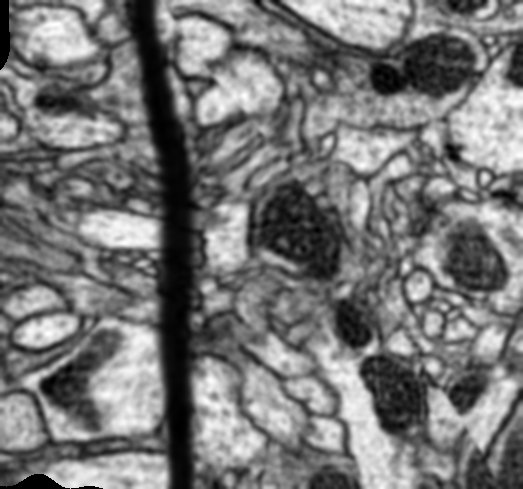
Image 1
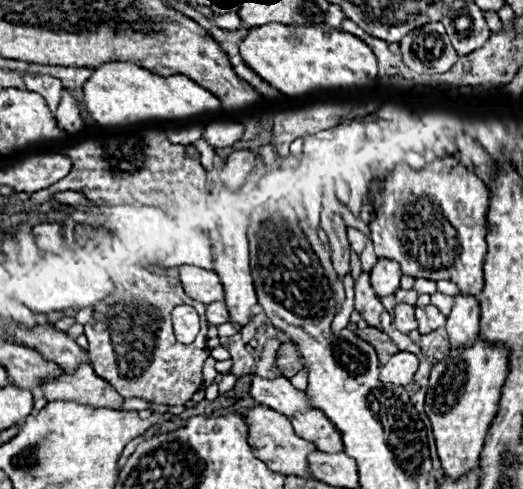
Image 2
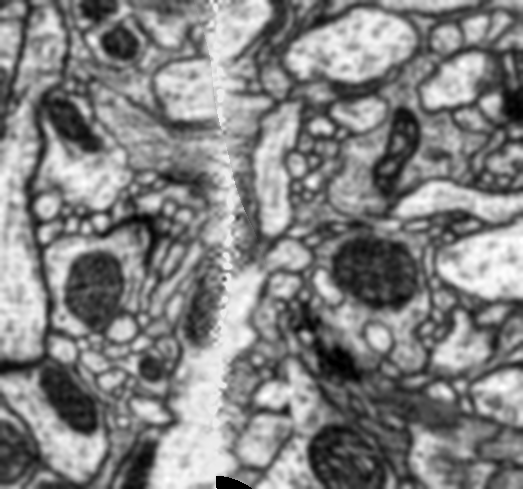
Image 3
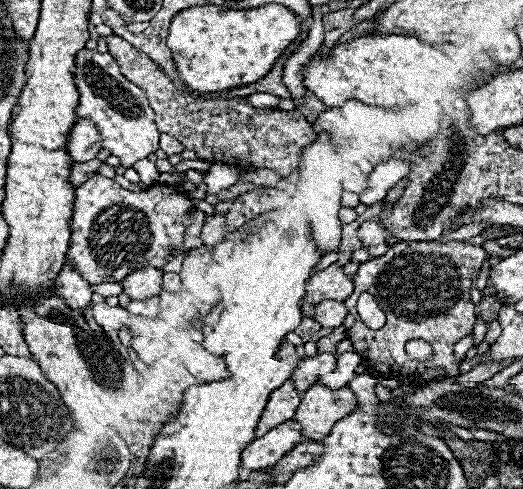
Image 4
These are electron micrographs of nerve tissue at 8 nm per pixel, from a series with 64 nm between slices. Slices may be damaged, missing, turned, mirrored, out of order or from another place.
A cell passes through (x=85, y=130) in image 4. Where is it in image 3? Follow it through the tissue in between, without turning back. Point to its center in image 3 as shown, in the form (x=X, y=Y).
(x=47, y=207)

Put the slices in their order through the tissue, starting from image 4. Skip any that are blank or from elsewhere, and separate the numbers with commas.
4, 3, 2, 1

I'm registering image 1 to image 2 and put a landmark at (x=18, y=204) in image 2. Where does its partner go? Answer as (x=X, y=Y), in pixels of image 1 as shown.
(x=52, y=160)

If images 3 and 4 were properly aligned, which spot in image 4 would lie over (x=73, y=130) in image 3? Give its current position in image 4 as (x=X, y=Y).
(x=100, y=84)

